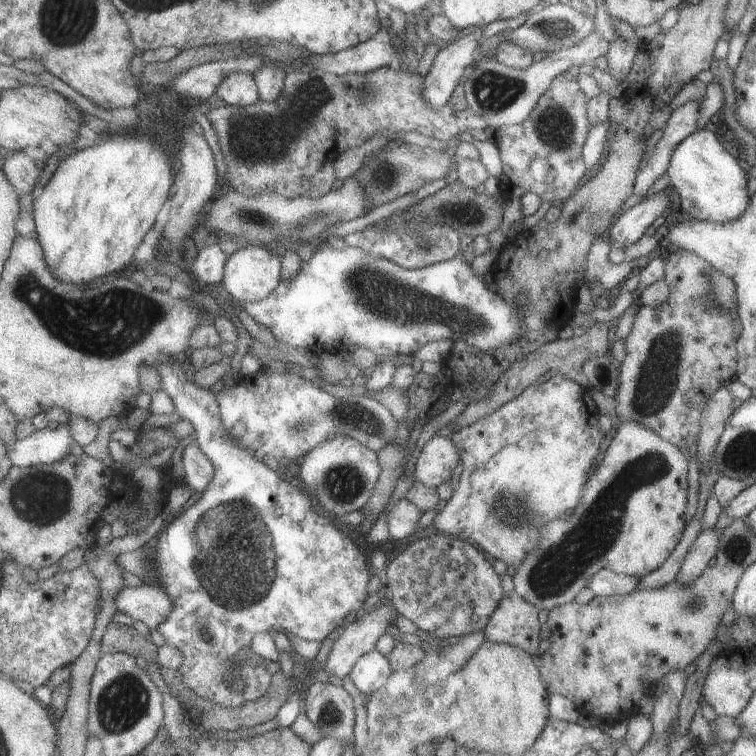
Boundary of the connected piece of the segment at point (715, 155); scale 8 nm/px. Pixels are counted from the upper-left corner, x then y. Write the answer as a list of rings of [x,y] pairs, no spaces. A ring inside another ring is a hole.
[[[708,127],[695,130],[674,147],[667,173],[681,196],[682,208],[698,221],[722,224],[738,218],[749,205],[748,172],[724,149]]]

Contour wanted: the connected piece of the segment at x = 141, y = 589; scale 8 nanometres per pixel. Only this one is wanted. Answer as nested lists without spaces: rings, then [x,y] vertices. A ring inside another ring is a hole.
[[[144,582],[140,586],[128,585],[117,598],[119,611],[142,620],[151,630],[158,630],[174,610],[173,600],[157,582]]]

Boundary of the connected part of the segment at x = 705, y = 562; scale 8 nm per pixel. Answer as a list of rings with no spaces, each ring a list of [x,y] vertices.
[[[714,526],[706,528],[694,539],[678,571],[676,581],[685,585],[692,584],[706,570],[717,554],[722,533]]]

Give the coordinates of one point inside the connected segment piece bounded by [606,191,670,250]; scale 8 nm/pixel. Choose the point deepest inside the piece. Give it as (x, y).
(628, 227)

